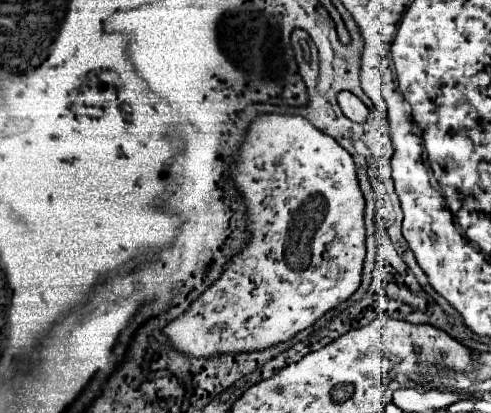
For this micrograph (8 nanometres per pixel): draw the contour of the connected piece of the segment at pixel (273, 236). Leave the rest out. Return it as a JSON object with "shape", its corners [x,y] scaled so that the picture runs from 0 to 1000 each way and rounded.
{"shape":[[[532,274],[511,293],[499,341],[475,380],[470,438],[503,496],[503,593],[470,622],[450,671],[373,763],[336,787],[332,811],[377,864],[430,869],[458,855],[536,850],[580,831],[707,729],[735,690],[743,482],[715,370],[609,278]]]}

